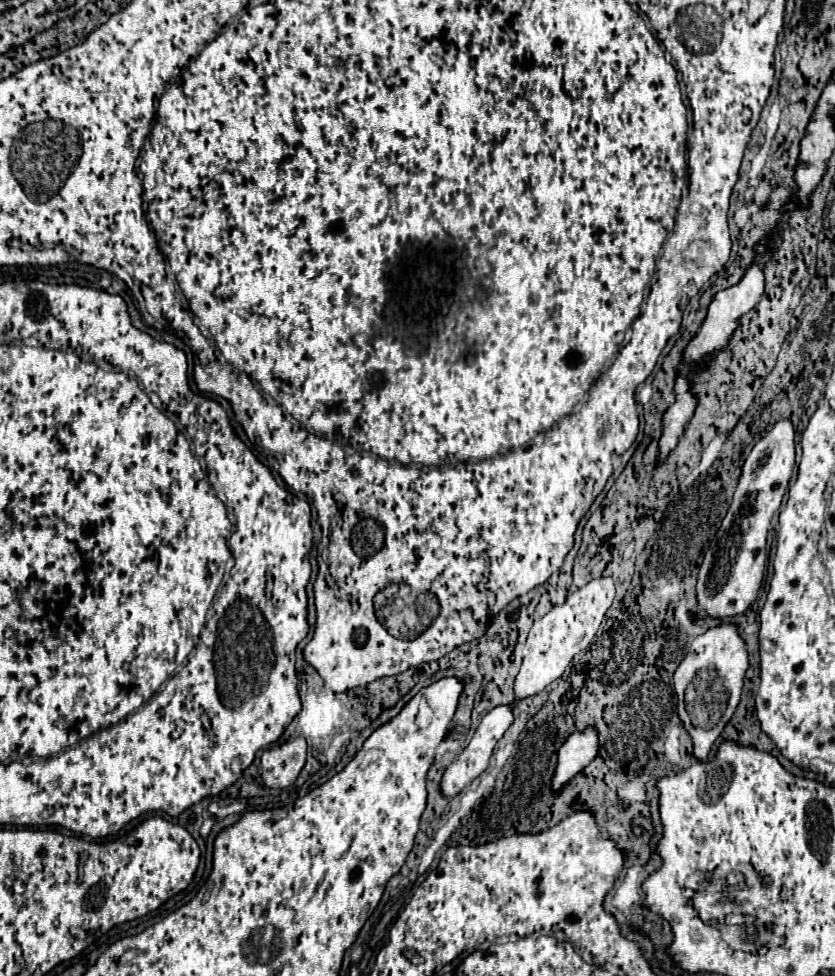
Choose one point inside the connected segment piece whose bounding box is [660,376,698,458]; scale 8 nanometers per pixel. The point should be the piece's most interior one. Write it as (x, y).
(678, 415)

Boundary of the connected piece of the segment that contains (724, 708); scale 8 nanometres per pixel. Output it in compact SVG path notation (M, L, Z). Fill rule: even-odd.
M720 624L710 628L706 634L694 638L690 644L688 654L680 662L676 674L674 674L674 684L676 684L676 694L678 686L686 686L684 690L684 706L690 716L690 722L696 730L696 740L706 742L706 744L696 744L694 754L698 760L704 760L720 736L722 728L728 724L732 718L736 706L738 706L742 694L742 680L748 670L748 650L744 638L738 634L736 624Z

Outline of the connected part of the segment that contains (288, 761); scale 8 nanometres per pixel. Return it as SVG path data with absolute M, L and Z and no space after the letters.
M296 738L266 750L260 758L262 780L270 788L290 786L306 764L306 740Z

